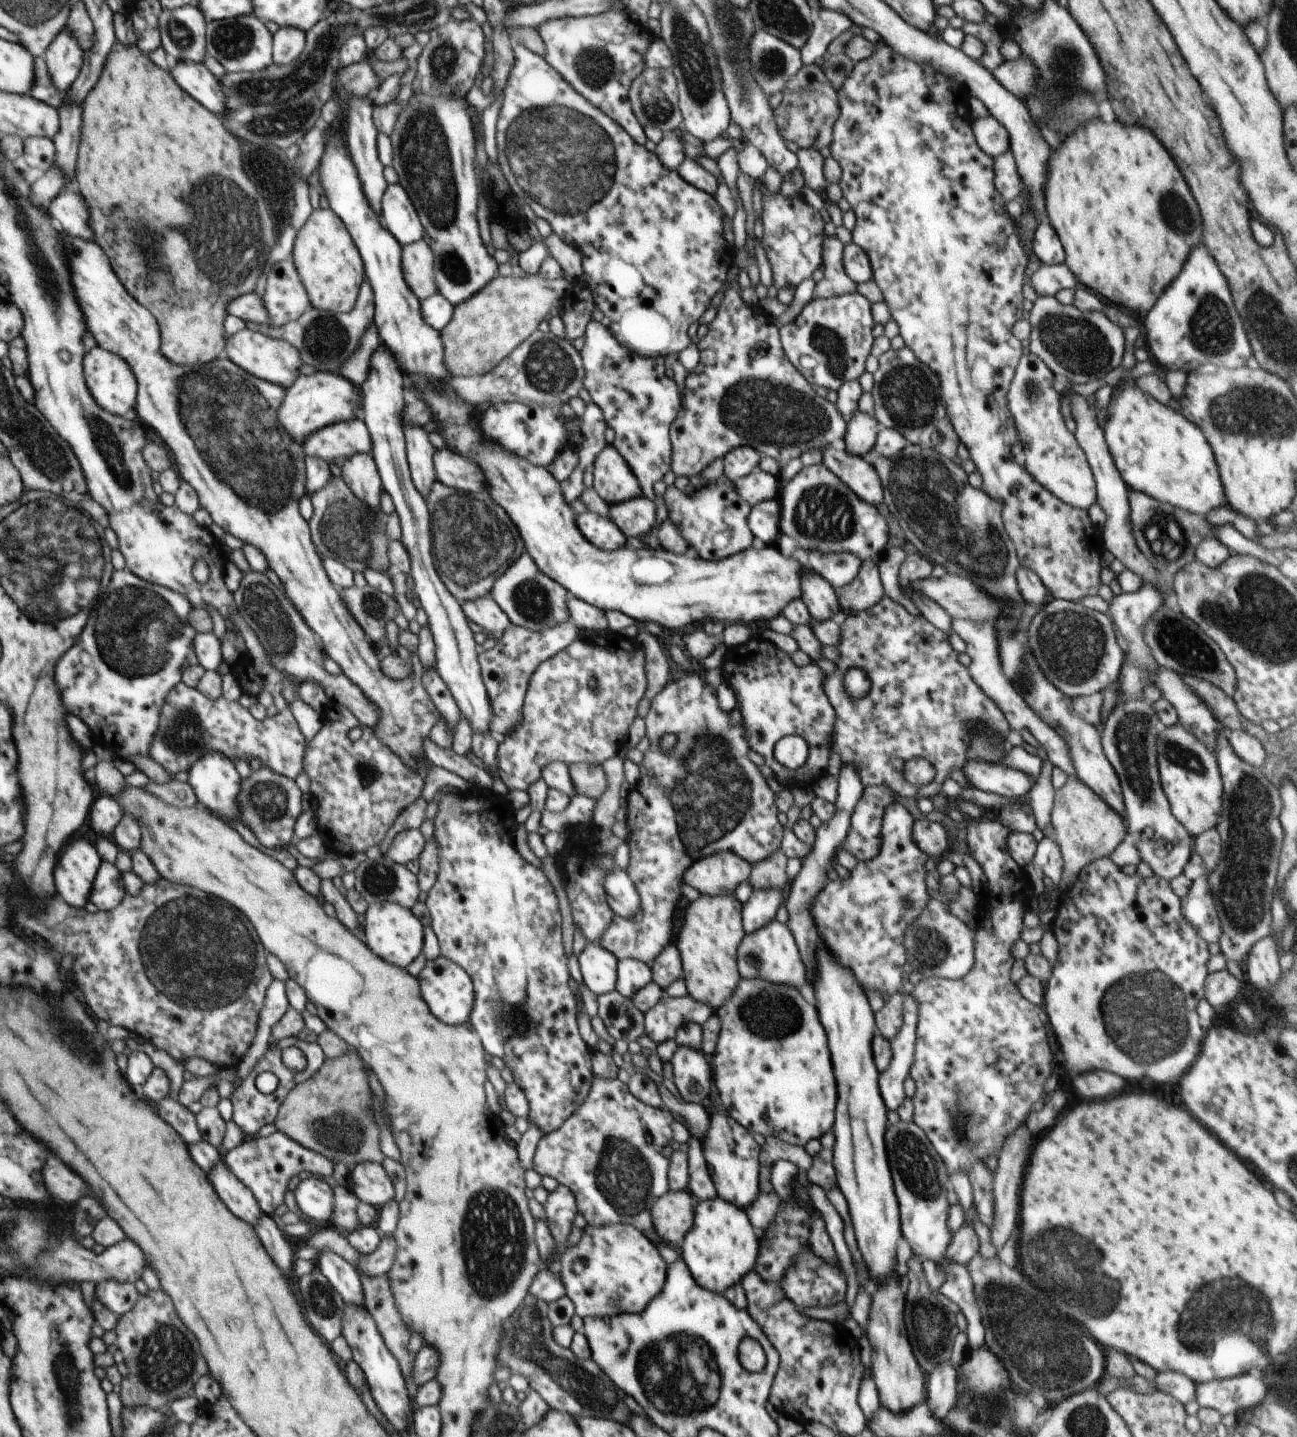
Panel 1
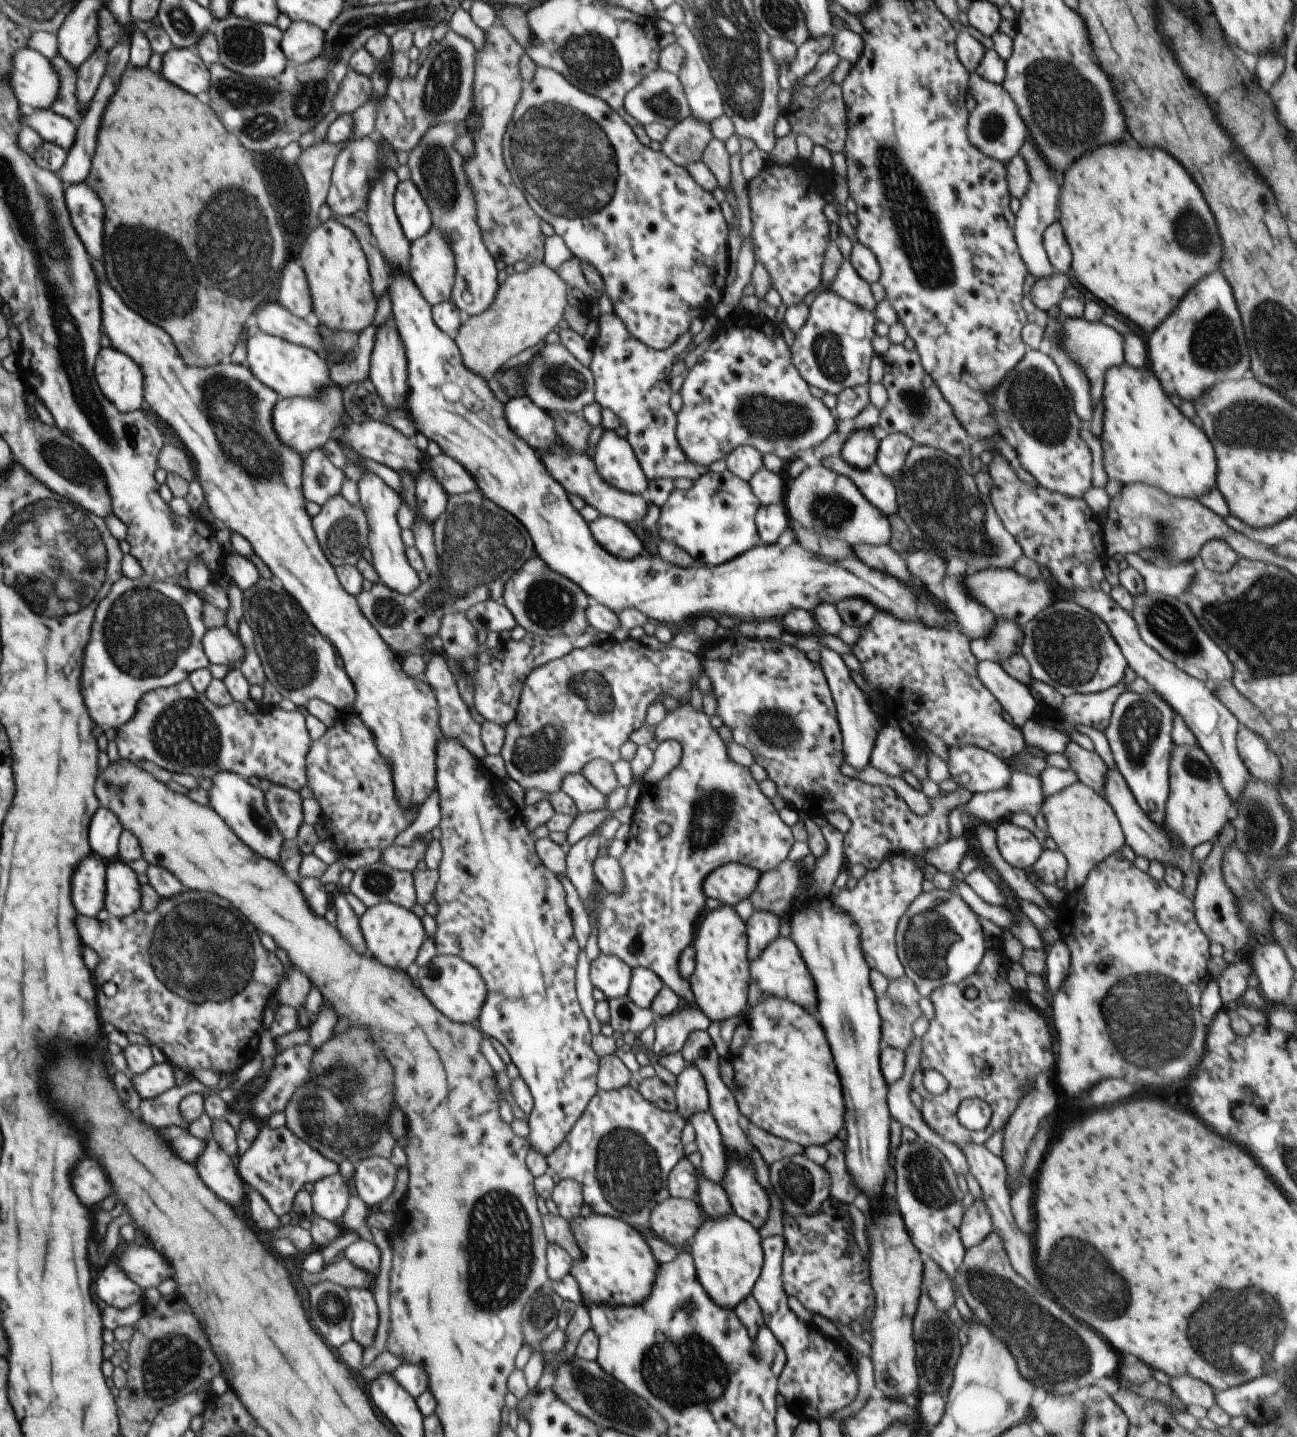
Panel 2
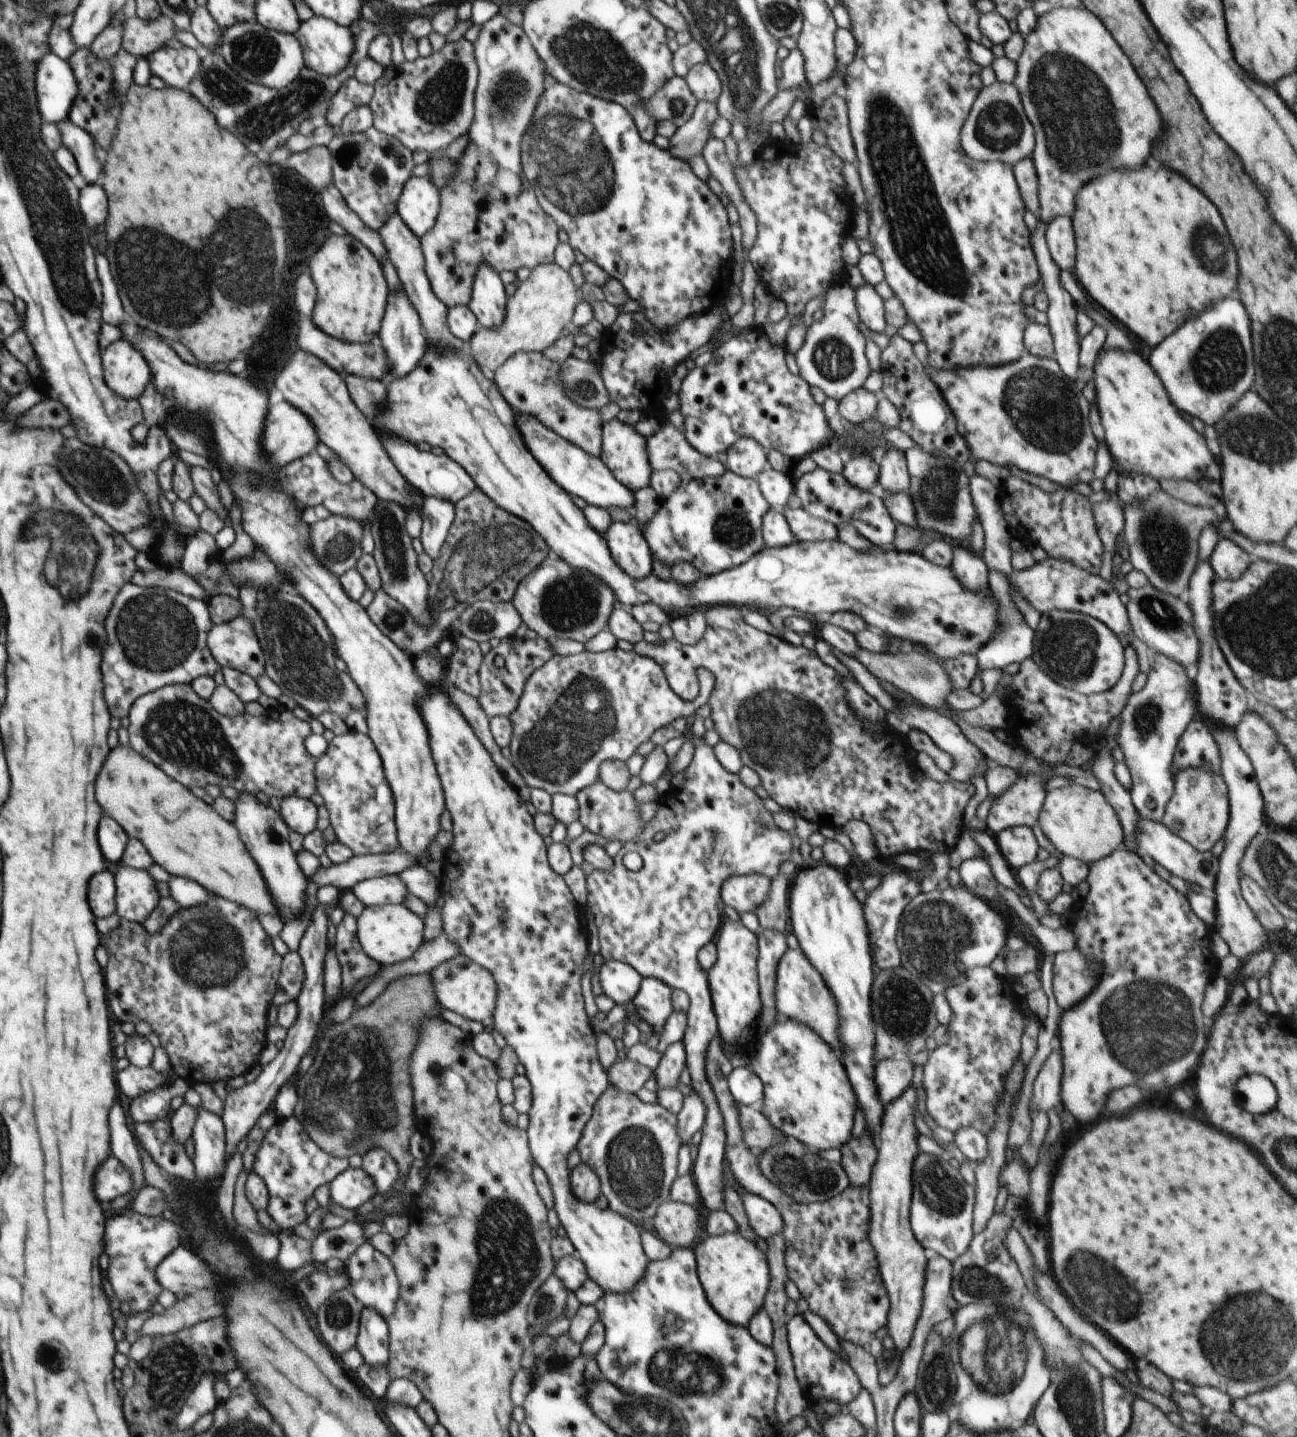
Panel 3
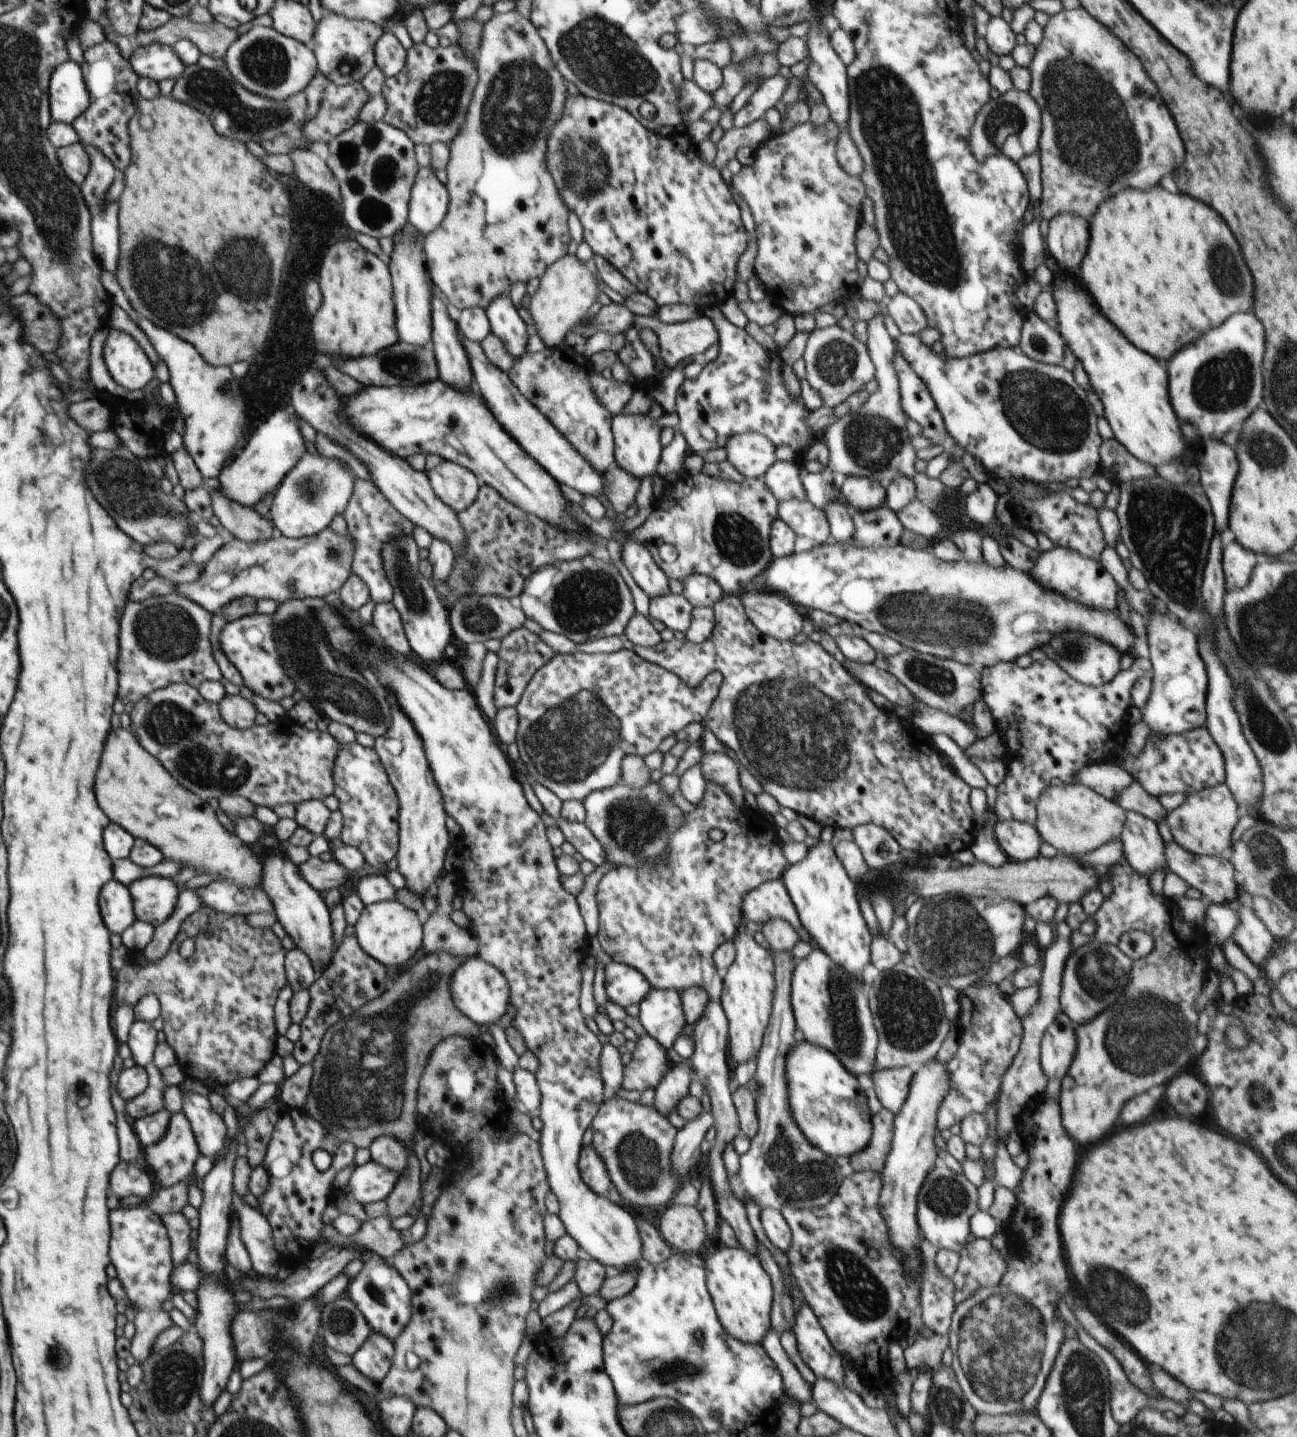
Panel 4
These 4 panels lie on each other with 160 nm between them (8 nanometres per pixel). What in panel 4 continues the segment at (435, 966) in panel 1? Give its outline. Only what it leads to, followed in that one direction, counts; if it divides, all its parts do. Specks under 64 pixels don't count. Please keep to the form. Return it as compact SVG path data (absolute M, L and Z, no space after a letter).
M477 956L464 960L450 978L450 996L454 1006L482 1029L498 1024L510 1005L510 988L504 974Z

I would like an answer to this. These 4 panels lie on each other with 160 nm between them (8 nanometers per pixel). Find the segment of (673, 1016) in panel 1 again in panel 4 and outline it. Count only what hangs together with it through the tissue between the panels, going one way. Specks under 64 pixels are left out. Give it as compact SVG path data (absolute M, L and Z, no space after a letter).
M688 1060L674 1063L656 1086L653 1106L662 1116L667 1117L670 1112L675 1112L678 1102L689 1094L689 1086L694 1079Z

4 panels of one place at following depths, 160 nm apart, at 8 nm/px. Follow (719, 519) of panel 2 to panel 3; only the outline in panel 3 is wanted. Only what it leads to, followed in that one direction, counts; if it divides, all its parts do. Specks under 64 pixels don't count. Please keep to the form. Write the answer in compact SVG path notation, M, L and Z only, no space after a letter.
M726 470L718 478L681 483L662 501L658 512L642 526L641 532L653 560L670 567L678 562L690 562L701 576L716 575L740 566L765 548L762 516L770 508L756 479L740 477Z

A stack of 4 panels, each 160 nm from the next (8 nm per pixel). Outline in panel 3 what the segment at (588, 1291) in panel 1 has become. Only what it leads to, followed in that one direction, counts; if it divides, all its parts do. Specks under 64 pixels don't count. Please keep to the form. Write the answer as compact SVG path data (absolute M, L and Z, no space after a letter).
M438 692L438 694L428 694L424 696L424 700L420 700L420 714L422 714L422 720L426 724L428 730L428 737L430 738L430 749L434 763L436 764L436 771L438 772L443 794L445 797L445 808L451 815L452 818L452 834L454 834L454 840L450 848L453 850L455 862L445 866L444 877L440 881L441 897L444 898L444 905L442 907L441 918L442 928L444 934L448 936L450 942L456 942L456 946L460 948L460 956L466 957L476 964L480 964L482 968L488 970L494 978L494 982L497 984L496 988L496 1008L492 1012L492 1017L487 1024L489 1029L496 1030L501 1033L506 1044L513 1048L514 1052L520 1059L520 1063L523 1064L526 1070L526 1078L530 1082L532 1090L532 1107L527 1113L530 1116L530 1126L527 1130L527 1138L529 1144L529 1150L535 1165L540 1166L544 1170L544 1174L548 1178L553 1198L554 1198L554 1209L560 1220L560 1223L564 1227L564 1231L567 1234L567 1238L570 1243L576 1248L578 1252L578 1258L584 1262L586 1266L586 1274L592 1282L598 1284L598 1288L602 1288L605 1293L622 1293L630 1292L634 1290L636 1284L644 1278L646 1274L646 1268L648 1268L648 1258L644 1253L640 1232L634 1223L630 1220L620 1216L618 1212L612 1212L610 1210L600 1210L598 1206L594 1204L584 1204L580 1202L572 1190L570 1190L570 1158L568 1154L576 1149L582 1132L588 1123L588 1120L592 1117L594 1106L600 1099L600 1096L609 1088L609 1080L607 1071L604 1070L604 1066L600 1063L597 1046L596 1046L596 1035L595 1030L591 1026L589 1019L590 1014L586 1013L586 1006L584 1003L584 996L581 988L582 974L584 974L584 962L589 957L588 950L588 927L583 919L583 908L577 903L570 892L570 888L565 884L563 876L559 876L548 864L548 858L546 854L546 844L540 837L540 834L536 832L534 823L532 822L532 816L526 808L526 804L522 801L520 794L516 791L516 788L503 776L503 773L498 769L498 766L494 764L488 750L482 746L480 740L476 737L472 726L464 720L464 716L460 714L460 710L450 702L448 694L446 692Z

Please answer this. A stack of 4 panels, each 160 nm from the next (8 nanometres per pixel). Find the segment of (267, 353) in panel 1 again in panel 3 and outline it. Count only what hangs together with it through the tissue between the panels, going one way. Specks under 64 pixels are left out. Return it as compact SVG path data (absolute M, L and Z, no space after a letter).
M298 348L290 364L274 380L274 386L280 390L286 402L296 406L312 420L320 441L338 455L354 474L354 479L366 490L374 492L379 500L400 504L405 510L422 508L423 495L396 470L394 462L386 454L384 444L376 436L372 423L364 418L364 414L352 402L343 377L328 364Z

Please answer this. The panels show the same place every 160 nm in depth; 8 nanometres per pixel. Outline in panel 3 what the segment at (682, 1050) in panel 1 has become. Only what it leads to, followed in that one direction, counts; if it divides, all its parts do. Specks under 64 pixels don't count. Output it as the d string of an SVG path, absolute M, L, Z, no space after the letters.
M692 1090L689 1096L684 1096L682 1110L677 1115L678 1135L681 1143L691 1144L692 1136L702 1131L705 1124L706 1104L700 1094Z

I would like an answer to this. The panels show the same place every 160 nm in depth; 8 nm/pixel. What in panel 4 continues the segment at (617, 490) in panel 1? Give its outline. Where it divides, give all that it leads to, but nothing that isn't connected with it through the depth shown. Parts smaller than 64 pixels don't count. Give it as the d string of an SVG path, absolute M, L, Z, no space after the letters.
M677 412L664 414L658 420L647 415L640 414L620 414L614 415L610 422L612 436L614 436L614 458L615 463L630 472L636 480L644 480L646 476L654 476L654 486L662 486L662 480L656 472L661 455L662 446L660 442L660 432L664 426L671 427L673 430L680 424L680 417Z

